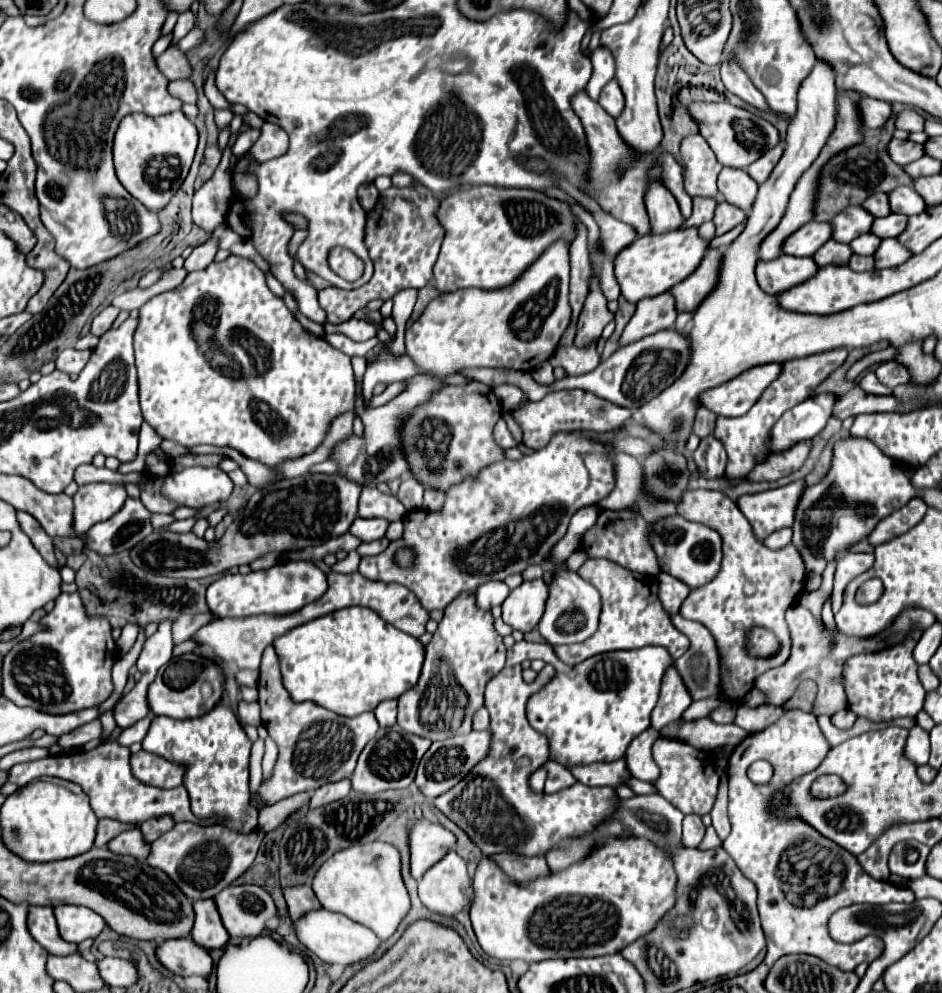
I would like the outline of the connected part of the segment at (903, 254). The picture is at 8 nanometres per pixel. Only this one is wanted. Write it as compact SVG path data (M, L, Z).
M886 238L886 240L882 240L874 258L876 258L876 268L894 268L894 266L910 260L912 252L904 244L898 244L898 240Z

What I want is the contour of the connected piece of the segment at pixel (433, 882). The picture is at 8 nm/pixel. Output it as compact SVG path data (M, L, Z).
M452 850L448 852L438 864L434 864L418 882L418 896L422 904L436 914L442 916L456 916L460 910L468 908L474 900L474 888L472 888L472 878L468 876L466 862Z

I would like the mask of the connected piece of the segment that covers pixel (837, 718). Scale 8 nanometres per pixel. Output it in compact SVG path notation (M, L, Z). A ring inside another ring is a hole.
M844 708L844 710L840 710L840 712L836 712L836 714L832 716L832 724L838 726L838 728L842 728L842 730L848 730L848 728L854 726L856 718L858 718L858 716L856 716L854 712L850 712L848 708Z

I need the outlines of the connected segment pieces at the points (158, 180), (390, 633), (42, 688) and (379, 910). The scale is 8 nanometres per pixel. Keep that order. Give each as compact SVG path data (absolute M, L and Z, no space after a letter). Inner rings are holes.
M170 112L158 118L146 114L128 114L114 138L114 166L122 186L138 198L148 210L162 210L178 192L194 160L198 130L184 112Z
M364 606L342 608L334 614L326 614L308 624L302 624L276 638L274 648L280 656L282 680L292 700L312 700L340 716L358 716L362 712L374 710L384 700L398 698L418 682L424 660L424 646L418 638L396 630L394 626L386 624L374 610Z
M78 592L60 594L54 610L40 624L44 630L14 644L4 654L2 696L18 706L30 706L48 714L68 714L102 704L112 694L112 666L118 648L110 636L110 624L104 616L90 618Z
M388 842L358 844L336 852L316 872L312 890L326 910L348 916L350 920L374 930L382 940L388 940L398 930L412 906L400 874L400 852Z

